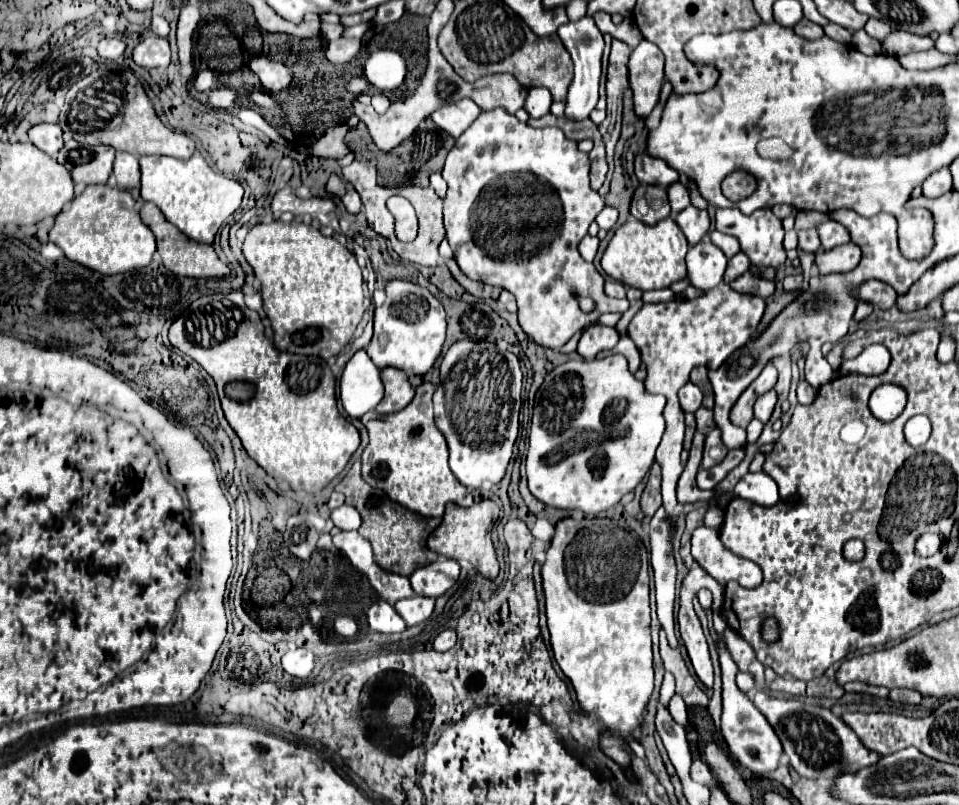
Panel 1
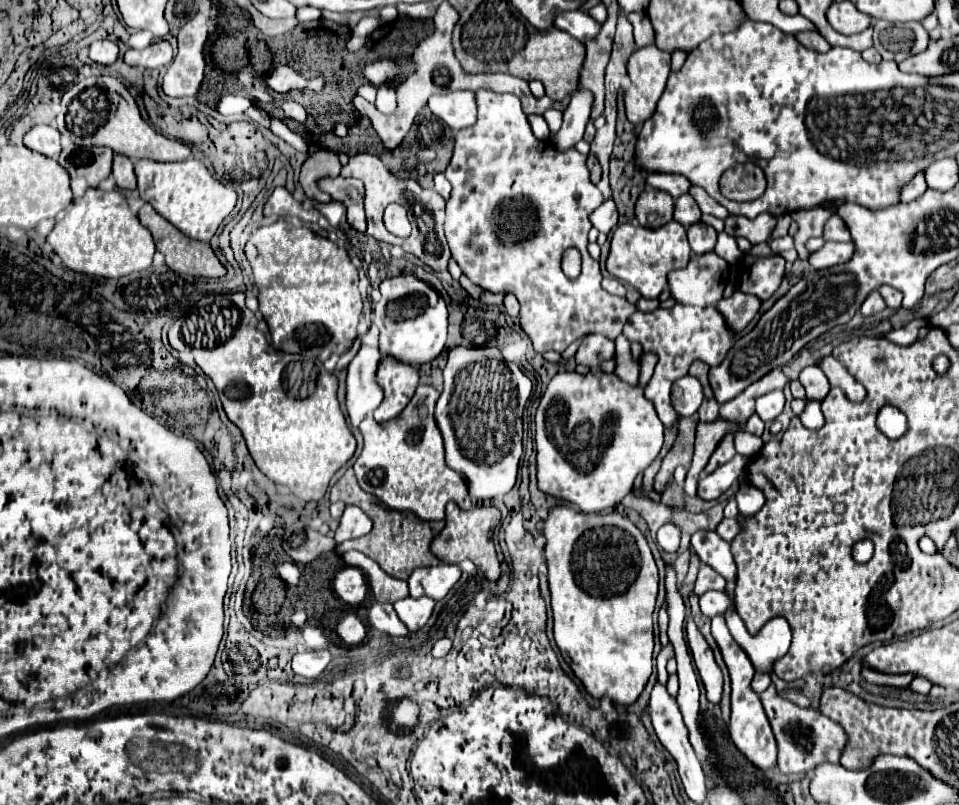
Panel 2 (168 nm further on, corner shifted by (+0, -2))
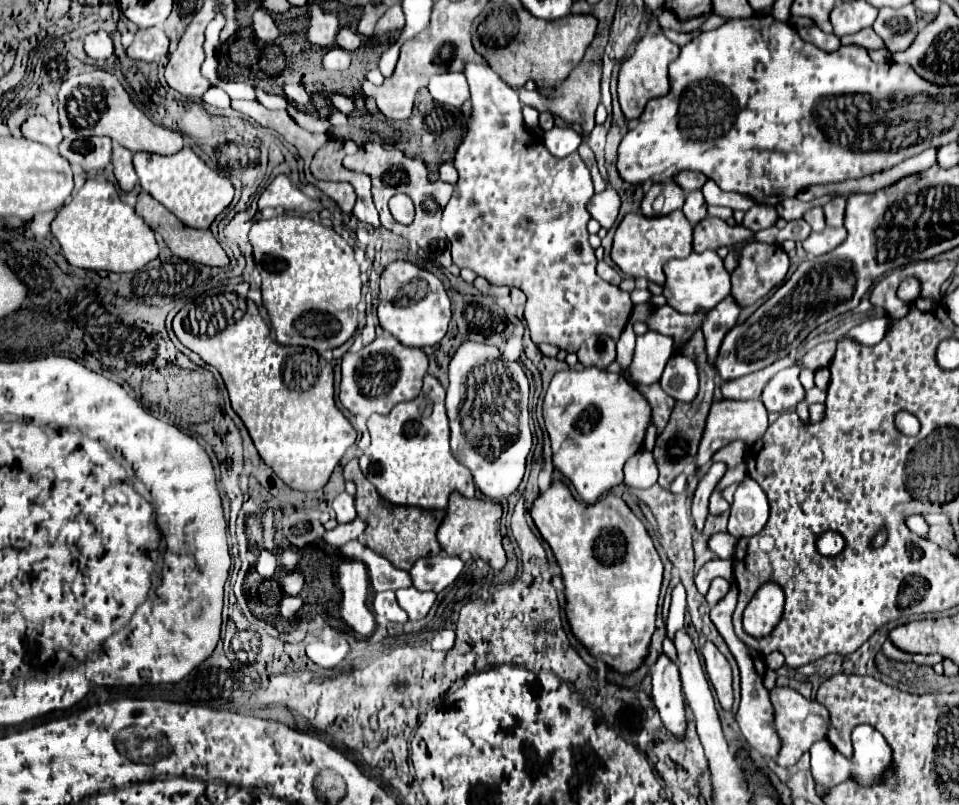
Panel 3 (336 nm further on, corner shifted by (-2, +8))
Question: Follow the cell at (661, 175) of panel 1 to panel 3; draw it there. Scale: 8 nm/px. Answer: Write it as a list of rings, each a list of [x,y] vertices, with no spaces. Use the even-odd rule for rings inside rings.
[[[687,170],[687,172],[679,172],[673,180],[675,180],[685,192],[697,190],[697,188],[701,188],[701,186],[707,182],[707,178],[705,178],[701,172],[691,172],[691,170]]]

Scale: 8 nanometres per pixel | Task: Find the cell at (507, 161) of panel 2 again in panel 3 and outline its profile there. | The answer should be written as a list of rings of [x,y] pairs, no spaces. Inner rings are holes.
[[[467,64],[465,66],[465,72],[467,72],[467,82],[471,86],[471,114],[467,118],[467,134],[465,138],[461,140],[459,148],[457,148],[457,154],[455,154],[455,168],[459,172],[459,180],[455,184],[455,192],[449,200],[449,204],[445,206],[443,210],[443,232],[447,234],[447,240],[451,244],[451,256],[453,256],[453,262],[459,266],[459,268],[471,268],[477,276],[483,276],[487,282],[491,284],[505,284],[505,286],[517,286],[525,292],[527,296],[527,304],[525,304],[525,322],[531,330],[531,340],[535,344],[555,344],[567,352],[577,352],[577,348],[593,334],[599,334],[599,332],[609,332],[611,338],[619,338],[621,330],[625,328],[629,316],[631,316],[631,310],[633,310],[633,302],[629,298],[627,292],[623,292],[619,286],[613,286],[609,282],[605,282],[603,278],[597,276],[595,272],[595,266],[597,266],[597,258],[595,258],[595,252],[589,244],[589,234],[587,234],[587,222],[591,218],[591,214],[587,212],[587,202],[591,200],[591,196],[595,194],[593,192],[593,182],[591,182],[591,174],[589,174],[589,168],[585,166],[585,162],[581,160],[579,152],[575,150],[573,154],[565,156],[565,158],[557,158],[553,156],[543,140],[531,132],[525,122],[523,122],[523,104],[519,102],[519,96],[517,92],[507,84],[503,82],[497,72],[493,72],[489,66],[481,66],[481,64]]]

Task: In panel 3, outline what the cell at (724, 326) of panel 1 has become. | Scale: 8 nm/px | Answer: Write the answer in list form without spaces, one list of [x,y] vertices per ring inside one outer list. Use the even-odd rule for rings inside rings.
[[[649,302],[637,304],[631,314],[631,324],[643,322],[649,326],[649,330],[655,330],[663,336],[673,338],[673,354],[679,354],[681,348],[691,340],[693,332],[701,328],[703,318],[707,316],[707,310],[697,310],[693,314],[681,314],[675,312],[669,304],[665,306],[653,306]]]

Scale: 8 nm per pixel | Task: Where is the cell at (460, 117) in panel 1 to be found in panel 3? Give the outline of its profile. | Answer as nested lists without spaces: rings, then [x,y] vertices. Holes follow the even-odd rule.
[[[457,72],[433,76],[429,80],[429,92],[437,102],[453,108],[461,108],[469,100],[467,80],[463,74],[457,74]]]

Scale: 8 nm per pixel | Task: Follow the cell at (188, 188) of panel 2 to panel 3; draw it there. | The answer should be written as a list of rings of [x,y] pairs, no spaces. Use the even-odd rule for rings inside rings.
[[[185,146],[181,152],[173,156],[137,152],[133,156],[133,164],[141,188],[191,228],[209,228],[213,220],[233,200],[233,184],[229,182],[229,178],[209,168],[189,146]]]

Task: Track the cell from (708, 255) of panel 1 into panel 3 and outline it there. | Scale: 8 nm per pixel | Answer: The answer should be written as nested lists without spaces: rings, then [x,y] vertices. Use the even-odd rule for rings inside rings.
[[[707,250],[701,254],[691,252],[683,260],[669,260],[669,264],[665,264],[665,276],[667,276],[667,282],[665,282],[663,296],[667,298],[669,306],[673,306],[677,312],[683,312],[683,314],[695,312],[697,308],[711,310],[731,290],[729,272],[725,270],[723,260],[715,250]]]

